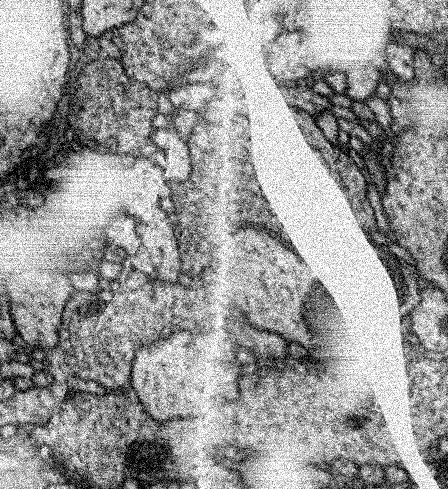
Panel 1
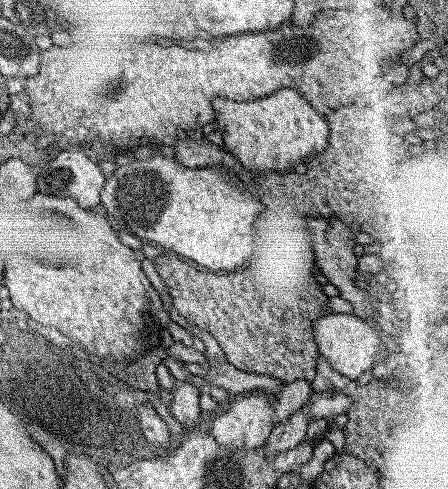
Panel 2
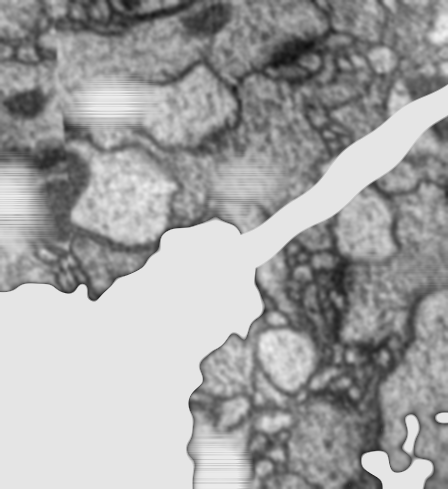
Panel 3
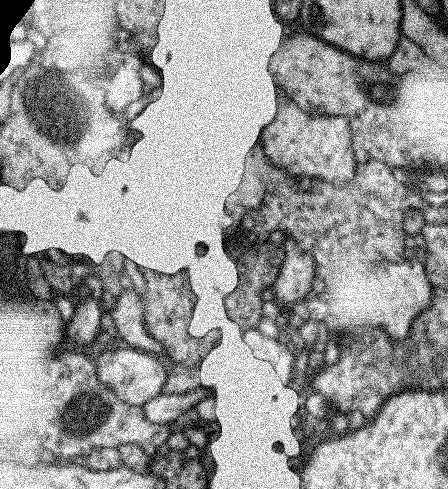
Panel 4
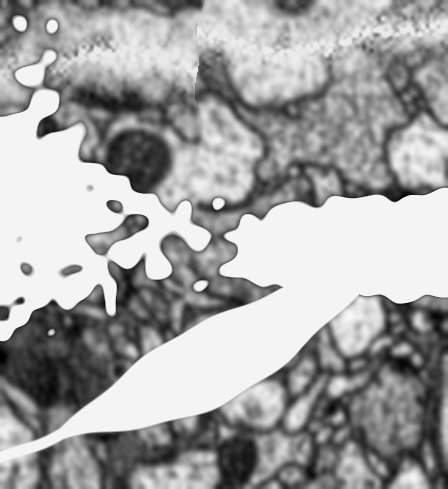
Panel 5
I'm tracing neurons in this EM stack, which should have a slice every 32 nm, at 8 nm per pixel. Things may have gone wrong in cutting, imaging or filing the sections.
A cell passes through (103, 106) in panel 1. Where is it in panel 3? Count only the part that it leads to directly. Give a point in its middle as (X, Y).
(327, 445)

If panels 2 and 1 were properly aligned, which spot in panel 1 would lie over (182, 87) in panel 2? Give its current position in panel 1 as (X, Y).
(269, 414)

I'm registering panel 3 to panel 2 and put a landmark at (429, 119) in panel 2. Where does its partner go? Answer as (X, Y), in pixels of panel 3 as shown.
(345, 115)

